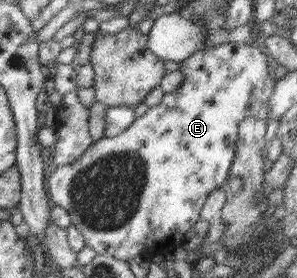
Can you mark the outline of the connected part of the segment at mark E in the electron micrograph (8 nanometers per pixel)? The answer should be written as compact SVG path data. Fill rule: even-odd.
M231 43L217 44L211 49L197 51L180 64L179 70L184 80L179 89L171 93L164 93L162 100L155 106L150 107L144 115L135 118L135 121L123 133L115 137L103 137L94 141L75 161L62 165L53 166L51 174L46 178L46 191L48 198L55 205L62 207L70 215L71 223L83 234L86 245L93 248L98 254L109 254L121 261L129 261L138 256L152 258L156 255L171 255L177 247L187 239L187 231L199 221L201 208L206 203L211 191L221 189L228 178L230 167L235 155L236 141L238 138L239 124L248 117L257 117L268 121L270 115L270 99L276 81L269 76L268 58L261 53L256 44Z

